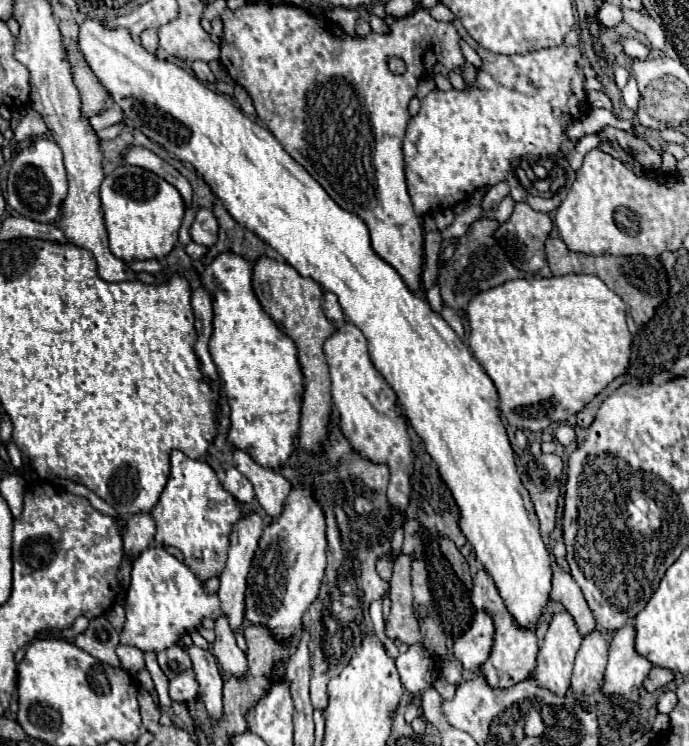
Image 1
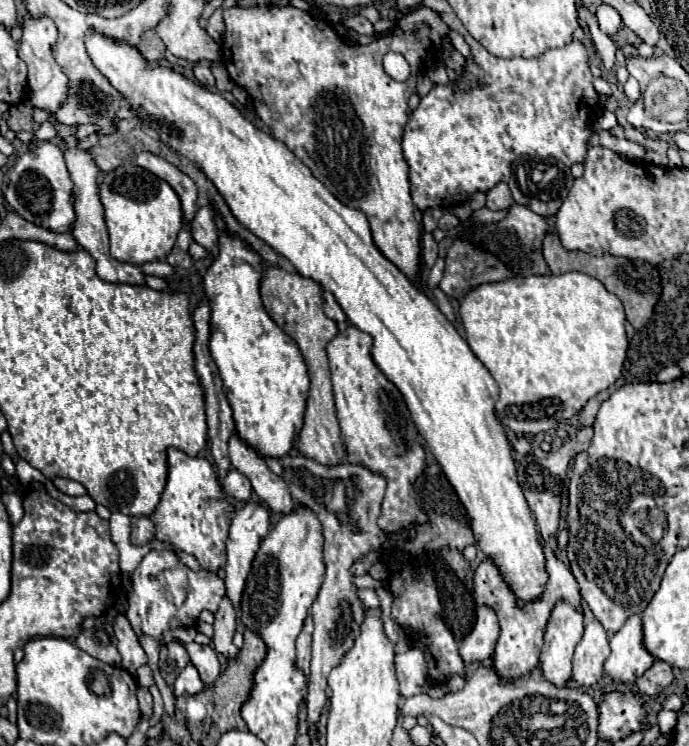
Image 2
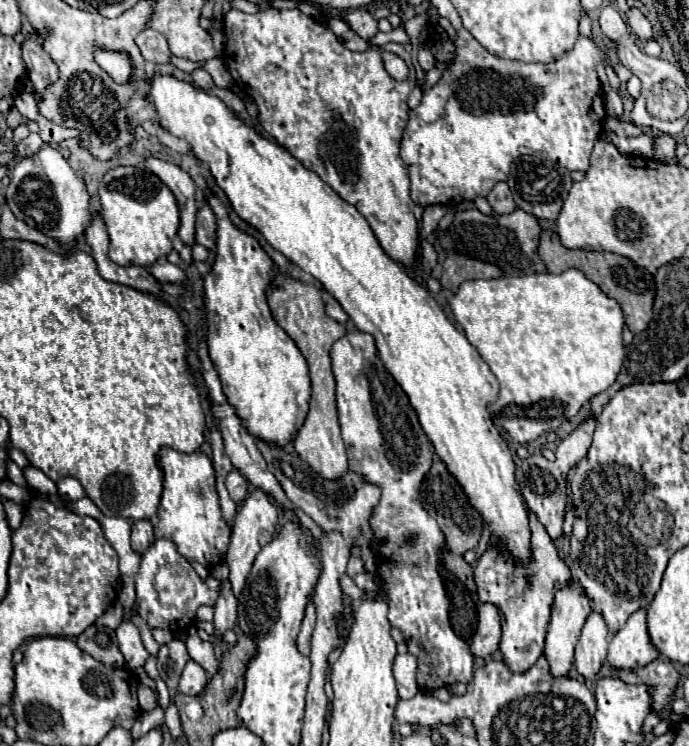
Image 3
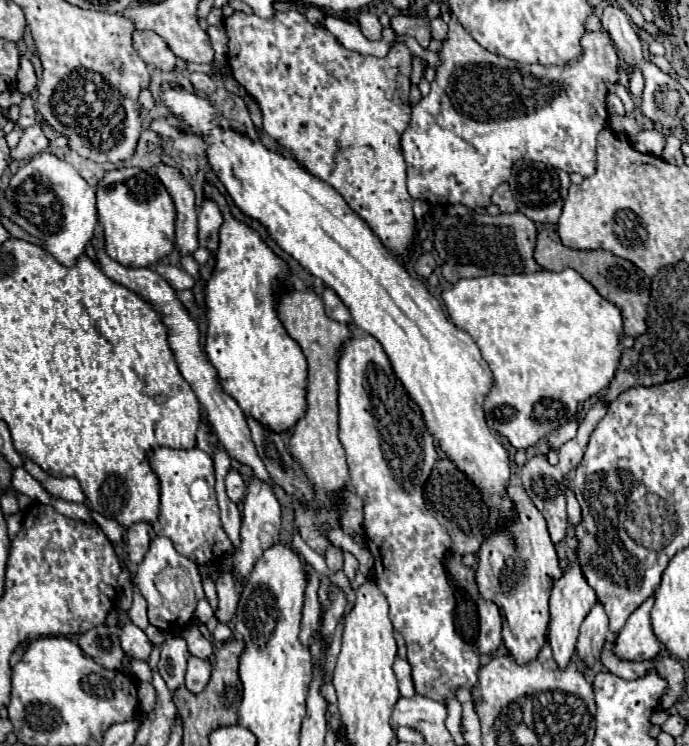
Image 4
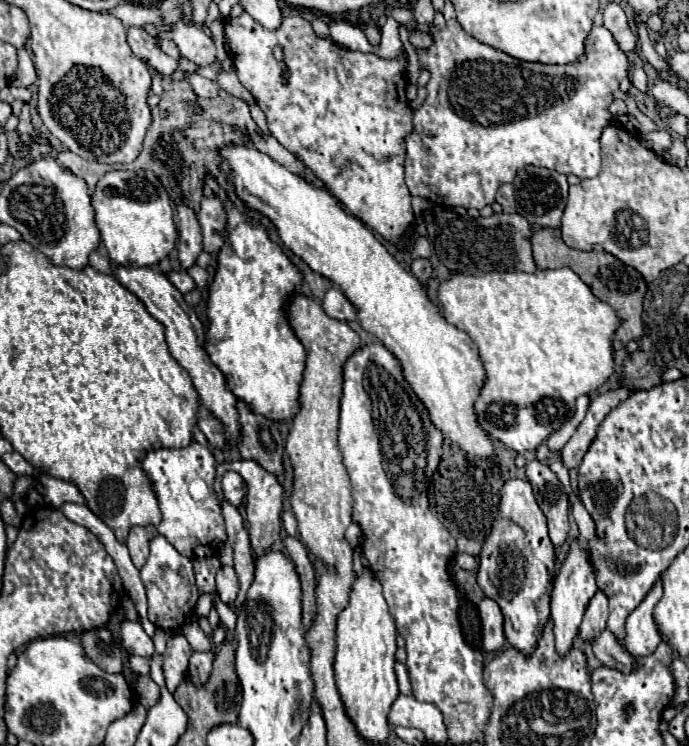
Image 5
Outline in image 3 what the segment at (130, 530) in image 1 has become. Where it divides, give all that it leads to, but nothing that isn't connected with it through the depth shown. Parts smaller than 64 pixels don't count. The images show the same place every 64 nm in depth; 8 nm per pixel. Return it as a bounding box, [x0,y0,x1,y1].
[130,520,154,554]

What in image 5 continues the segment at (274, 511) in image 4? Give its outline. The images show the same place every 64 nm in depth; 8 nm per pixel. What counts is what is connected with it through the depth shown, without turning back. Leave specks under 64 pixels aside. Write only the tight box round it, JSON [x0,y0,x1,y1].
[213,460,284,554]

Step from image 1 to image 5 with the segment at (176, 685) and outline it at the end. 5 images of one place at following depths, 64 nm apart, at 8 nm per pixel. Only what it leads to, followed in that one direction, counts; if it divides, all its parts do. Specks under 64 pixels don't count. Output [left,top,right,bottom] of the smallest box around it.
[188,652,214,684]

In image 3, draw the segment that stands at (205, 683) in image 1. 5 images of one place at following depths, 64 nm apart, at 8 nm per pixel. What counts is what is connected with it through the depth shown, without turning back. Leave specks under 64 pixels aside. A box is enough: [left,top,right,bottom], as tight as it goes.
[186,626,218,674]

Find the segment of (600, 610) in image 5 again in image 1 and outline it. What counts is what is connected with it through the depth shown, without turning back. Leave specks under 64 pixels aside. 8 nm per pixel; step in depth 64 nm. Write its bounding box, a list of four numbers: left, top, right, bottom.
[572,628,608,694]

